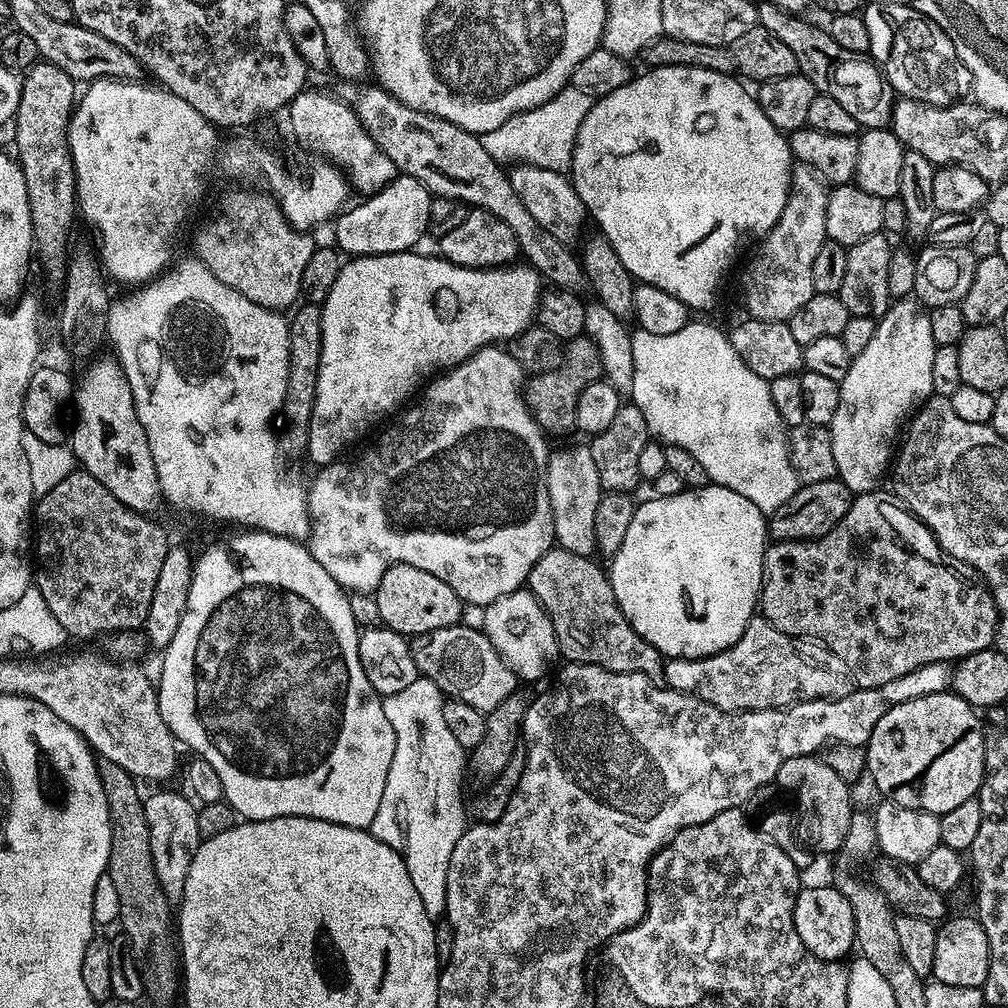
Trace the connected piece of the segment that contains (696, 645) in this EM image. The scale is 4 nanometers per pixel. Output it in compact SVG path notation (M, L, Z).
M709 482L703 486L686 490L682 494L674 494L674 498L652 496L645 504L637 503L636 513L630 522L630 530L626 530L626 538L622 542L622 546L617 550L616 555L611 557L610 579L614 598L622 610L622 614L626 614L630 626L634 626L638 635L646 638L652 646L658 649L661 656L673 660L697 660L703 656L713 656L734 646L738 642L738 638L742 638L742 634L753 616L757 615L760 589L764 587L764 553L769 540L770 528L766 523L765 513L760 512L758 506L754 506L754 502L750 502L750 498L742 498L742 494L724 488L720 484Z

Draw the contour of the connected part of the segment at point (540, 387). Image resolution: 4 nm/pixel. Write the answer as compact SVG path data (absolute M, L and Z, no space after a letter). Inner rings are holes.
M588 335L576 336L566 344L566 362L559 368L535 373L532 381L525 387L522 397L528 407L528 412L536 420L538 427L545 433L560 436L563 432L573 431L576 428L578 418L578 398L590 382L601 379L604 376L602 358L599 357L598 346Z

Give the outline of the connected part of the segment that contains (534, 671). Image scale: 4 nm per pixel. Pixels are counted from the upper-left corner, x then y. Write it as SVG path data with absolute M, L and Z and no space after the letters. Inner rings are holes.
M530 590L511 592L499 596L483 609L482 631L488 635L494 650L510 666L510 670L521 681L540 680L548 672L548 667L561 659L560 643L556 637L556 627L548 617L548 611L540 605L540 599Z

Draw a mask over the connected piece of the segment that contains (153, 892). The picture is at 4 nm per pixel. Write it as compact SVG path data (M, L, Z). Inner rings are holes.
M101 759L98 767L112 827L112 845L106 875L110 878L110 882L114 882L114 890L118 890L120 903L118 924L119 927L124 927L132 939L131 949L136 953L144 971L145 993L149 997L152 995L160 1004L168 1004L175 996L177 999L182 988L182 980L177 975L178 964L174 959L173 945L172 948L168 945L168 931L171 928L173 931L174 922L173 919L172 922L170 920L168 914L170 904L154 870L154 858L150 850L150 826L146 822L144 809L145 797L140 796L141 785L126 770L122 770L122 766Z

